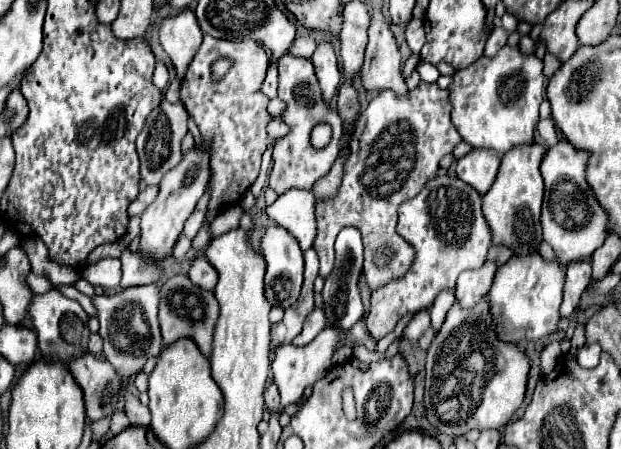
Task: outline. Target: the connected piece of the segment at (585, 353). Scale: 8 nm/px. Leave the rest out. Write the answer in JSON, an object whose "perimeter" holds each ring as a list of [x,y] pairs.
{"perimeter":[[[589,344],[589,346],[583,346],[577,354],[577,362],[583,366],[583,368],[595,368],[599,364],[599,354],[601,354],[601,346],[599,344]]]}

